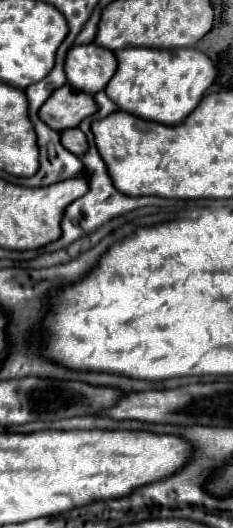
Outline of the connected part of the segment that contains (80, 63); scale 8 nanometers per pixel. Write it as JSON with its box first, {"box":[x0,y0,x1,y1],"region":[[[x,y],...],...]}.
{"box":[65,43,117,95],"region":[[[93,43],[75,45],[69,49],[65,57],[65,75],[69,87],[81,89],[91,95],[105,89],[115,69],[117,59],[113,51],[97,47]]]}

